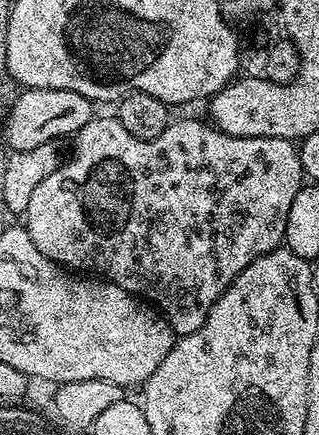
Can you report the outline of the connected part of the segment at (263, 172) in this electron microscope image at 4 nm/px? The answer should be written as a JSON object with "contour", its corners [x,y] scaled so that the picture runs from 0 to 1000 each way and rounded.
{"contour":[[[295,269],[273,278],[273,287],[260,287],[260,297],[241,301],[226,329],[229,349],[210,356],[191,382],[163,386],[122,416],[122,425],[110,425],[110,444],[97,444],[97,462],[85,469],[72,497],[75,529],[88,531],[97,554],[110,554],[122,582],[135,582],[160,600],[232,625],[276,628],[373,655],[389,669],[408,669],[414,678],[476,701],[514,724],[555,775],[596,770],[627,756],[636,738],[649,738],[649,720],[661,720],[674,692],[712,667],[724,646],[737,646],[737,637],[762,628],[762,618],[774,618],[787,600],[884,566],[900,490],[912,490],[912,462],[925,462],[925,444],[937,444],[950,428],[931,338],[909,322],[868,322],[862,315],[724,315],[652,280],[627,283],[618,274],[545,271],[524,287],[524,297],[498,306],[498,315],[448,324],[436,315],[411,315],[411,306],[386,297],[364,269]]]}

